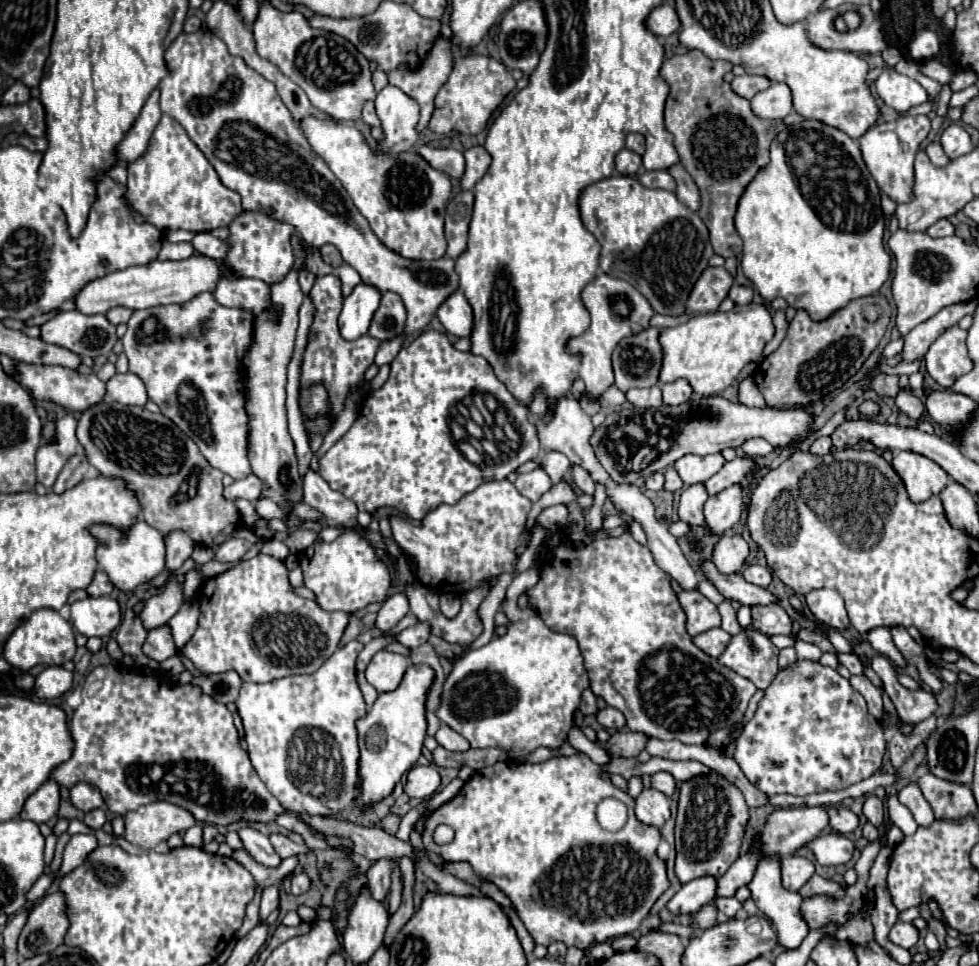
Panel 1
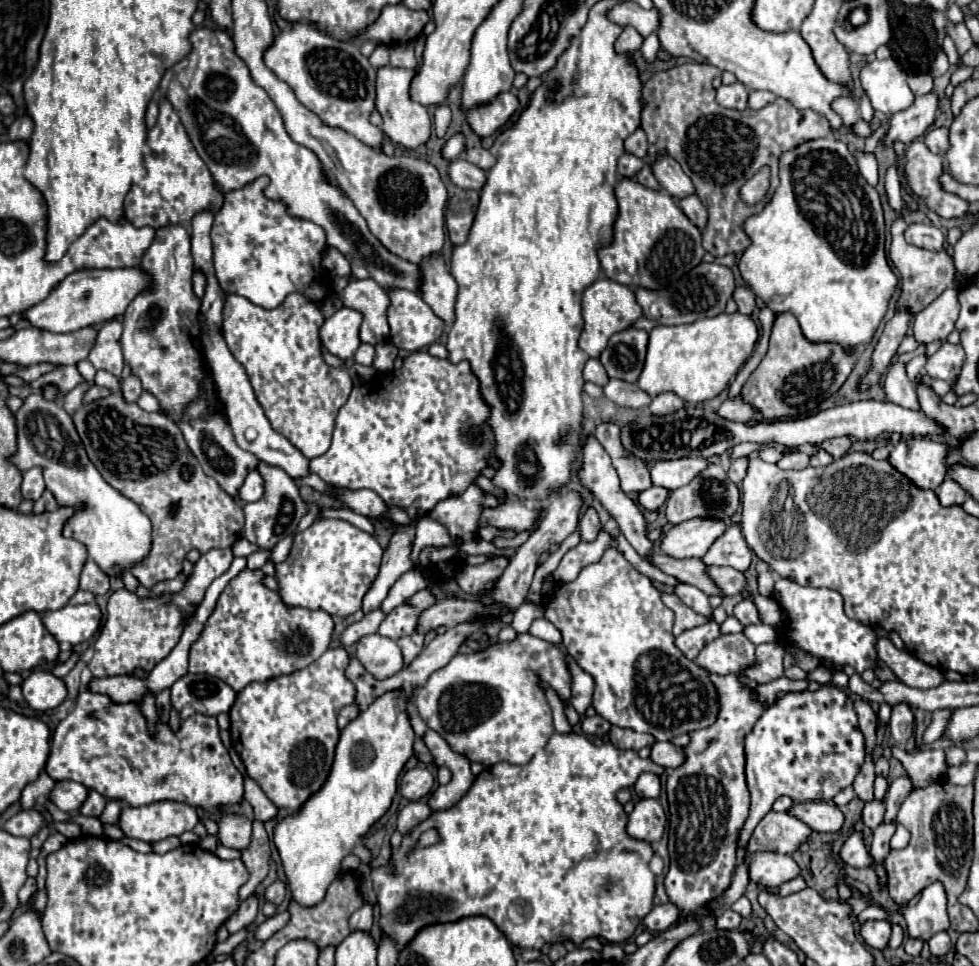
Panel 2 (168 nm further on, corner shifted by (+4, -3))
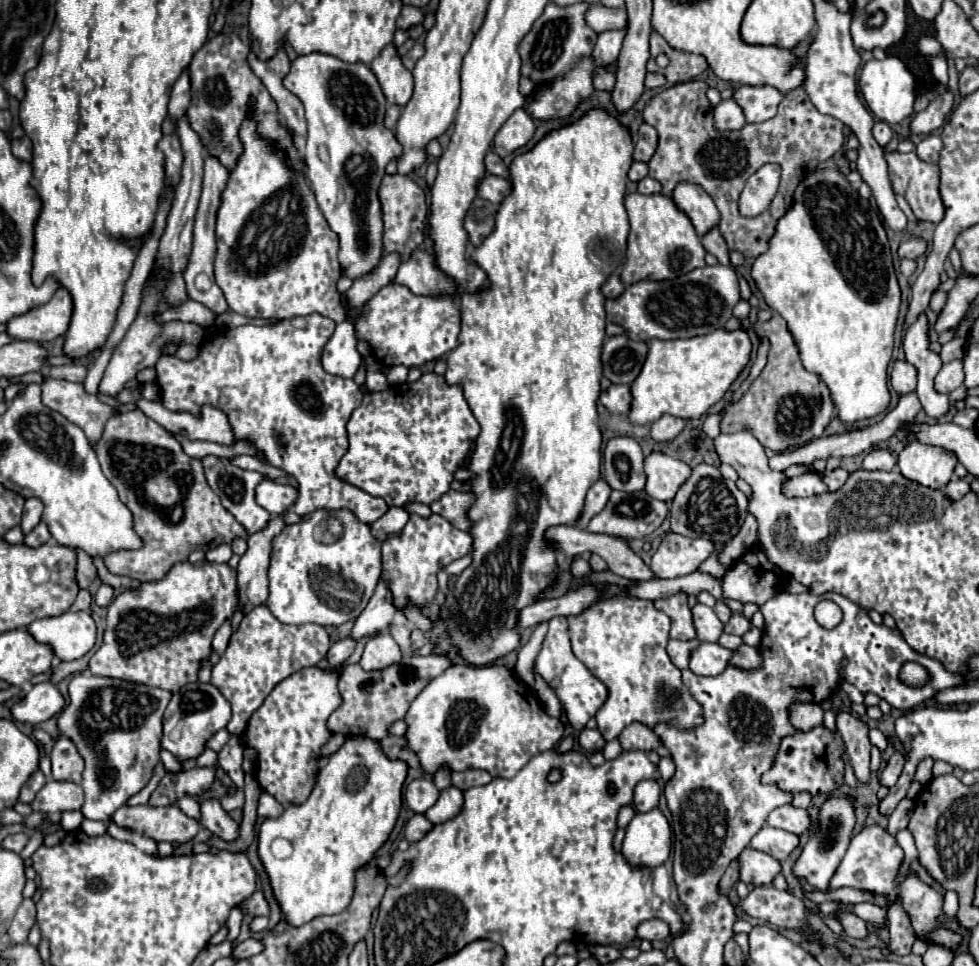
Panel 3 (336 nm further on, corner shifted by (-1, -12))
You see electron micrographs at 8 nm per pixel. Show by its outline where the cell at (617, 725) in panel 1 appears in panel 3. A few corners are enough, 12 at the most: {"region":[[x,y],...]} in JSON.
{"region":[[583,729],[579,745],[587,753],[601,751],[605,745],[599,729]]}

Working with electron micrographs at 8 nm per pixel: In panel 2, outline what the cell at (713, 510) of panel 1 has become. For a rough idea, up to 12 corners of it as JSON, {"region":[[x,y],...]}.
{"region":[[686,520],[664,532],[660,550],[676,560],[702,558],[722,520]]}

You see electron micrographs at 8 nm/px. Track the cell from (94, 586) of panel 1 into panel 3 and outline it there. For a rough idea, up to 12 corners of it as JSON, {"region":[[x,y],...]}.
{"region":[[77,549],[77,583],[81,589],[97,579],[93,559]]}

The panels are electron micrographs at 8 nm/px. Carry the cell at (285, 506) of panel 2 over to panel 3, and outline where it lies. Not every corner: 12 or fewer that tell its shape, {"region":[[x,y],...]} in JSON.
{"region":[[283,513],[249,537],[237,567],[245,613],[267,601],[271,539],[287,527]]}

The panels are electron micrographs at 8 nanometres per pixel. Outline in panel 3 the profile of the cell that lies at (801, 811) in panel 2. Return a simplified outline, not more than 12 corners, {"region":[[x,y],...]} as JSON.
{"region":[[777,807],[767,817],[771,827],[801,835],[813,821],[805,809]]}

